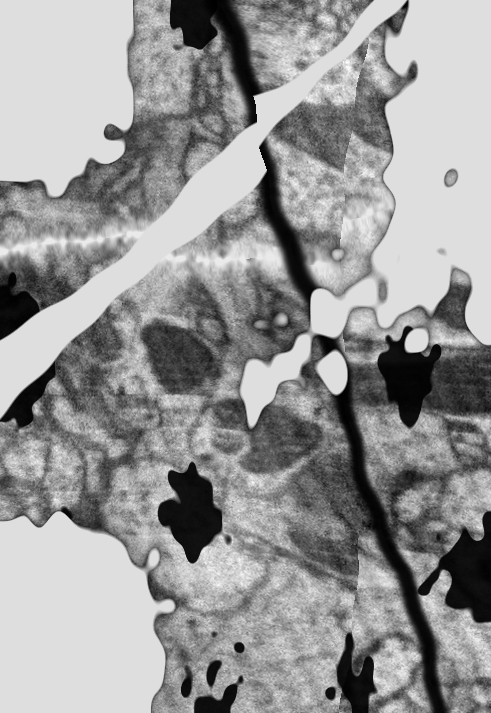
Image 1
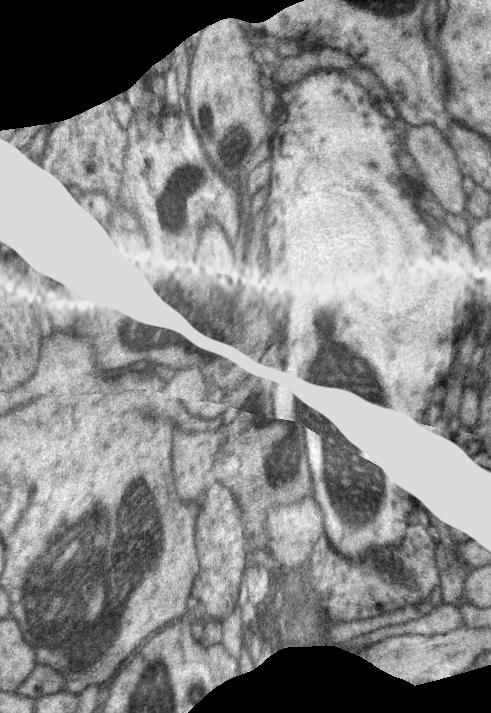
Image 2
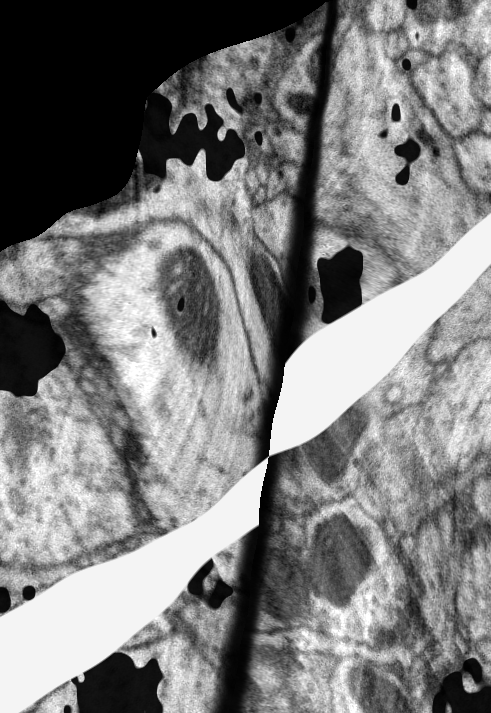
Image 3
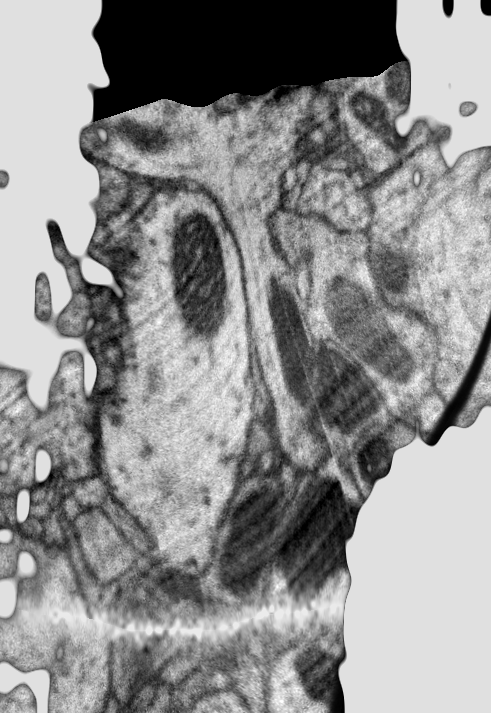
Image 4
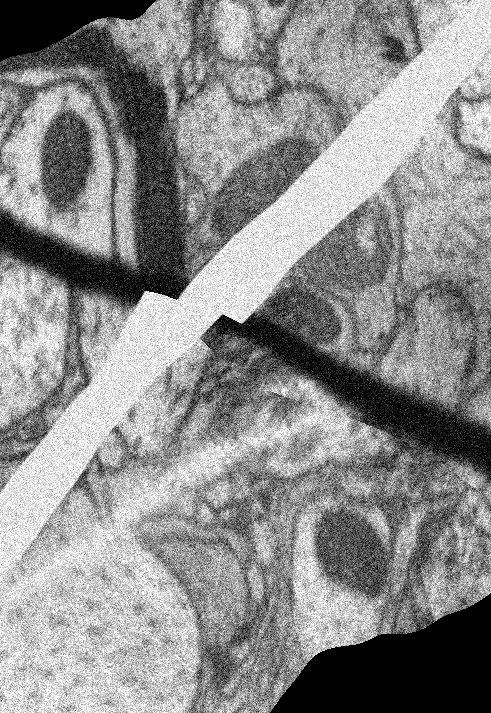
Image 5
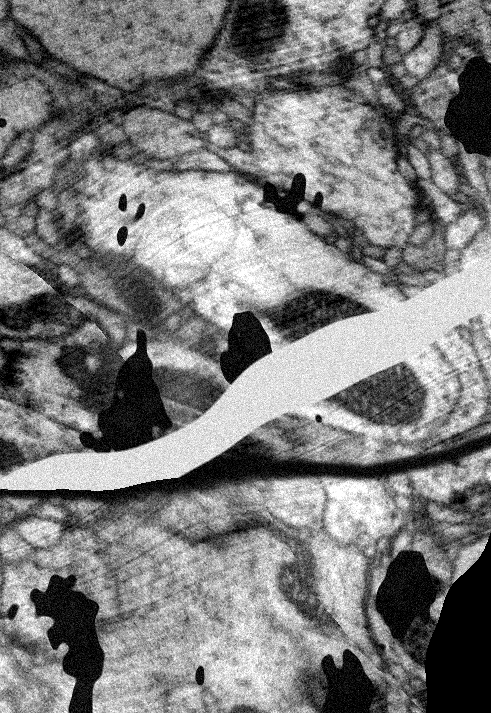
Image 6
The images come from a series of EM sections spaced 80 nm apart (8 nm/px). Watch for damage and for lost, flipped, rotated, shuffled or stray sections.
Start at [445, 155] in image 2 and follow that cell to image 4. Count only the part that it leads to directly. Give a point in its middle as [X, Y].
[106, 551]

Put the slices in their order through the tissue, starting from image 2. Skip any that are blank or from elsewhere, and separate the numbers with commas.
2, 6, 4, 3, 5, 1

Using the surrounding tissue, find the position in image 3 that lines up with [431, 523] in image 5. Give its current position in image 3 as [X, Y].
[435, 678]

